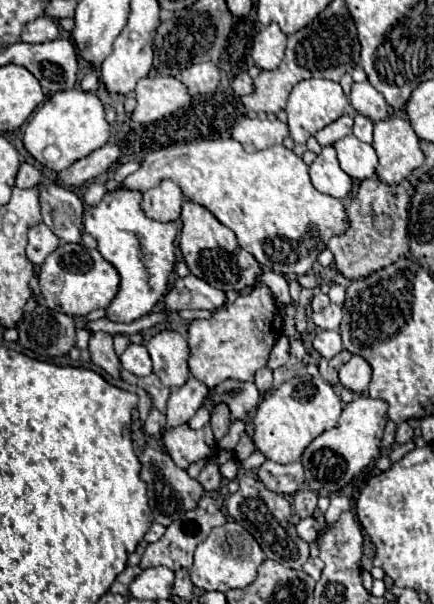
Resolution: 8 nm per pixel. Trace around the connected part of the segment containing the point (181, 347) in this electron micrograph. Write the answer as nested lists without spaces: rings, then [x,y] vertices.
[[[163,330],[155,334],[145,346],[153,360],[153,372],[165,386],[177,388],[185,384],[189,378],[187,360],[191,354],[187,338],[183,338],[179,332]]]

